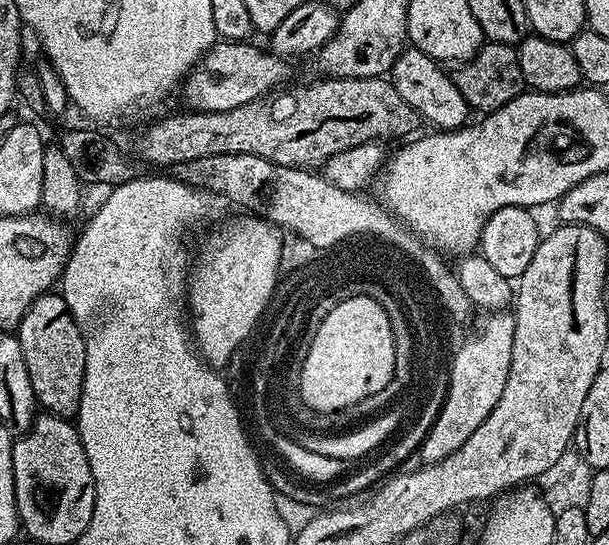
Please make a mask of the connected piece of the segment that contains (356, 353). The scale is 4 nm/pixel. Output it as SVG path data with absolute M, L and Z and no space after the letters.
M363 295L343 300L327 313L310 343L309 352L302 363L300 402L313 411L341 411L364 399L372 400L391 381L395 359L391 321L380 304Z

